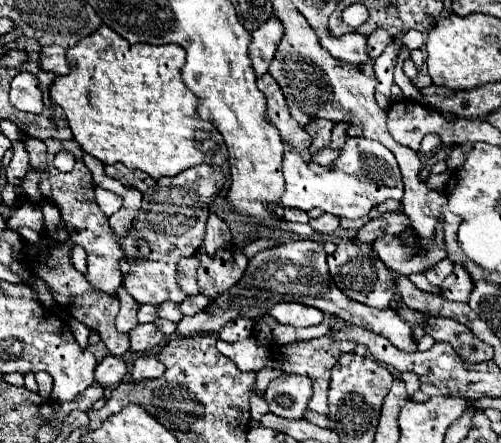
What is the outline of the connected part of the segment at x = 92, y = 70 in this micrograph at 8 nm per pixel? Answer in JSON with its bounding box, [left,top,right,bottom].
[49,26,227,180]

